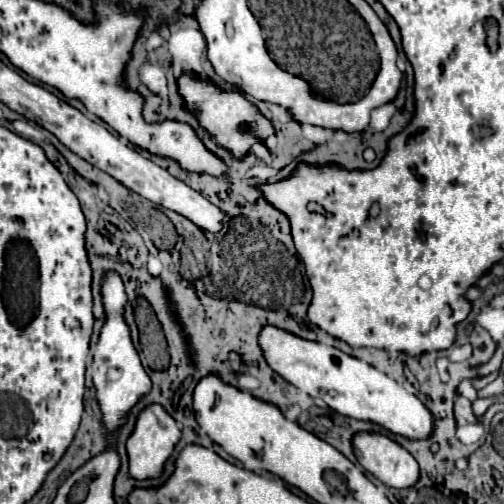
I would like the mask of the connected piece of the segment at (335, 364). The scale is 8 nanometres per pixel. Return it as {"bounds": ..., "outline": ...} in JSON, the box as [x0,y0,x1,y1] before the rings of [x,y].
{"bounds":[260,326,434,440],"outline":[[[266,326],[260,332],[260,346],[272,370],[276,370],[300,392],[324,400],[334,412],[356,420],[380,424],[388,432],[400,434],[408,440],[428,440],[432,436],[434,432],[432,412],[404,386],[400,386],[374,366],[358,358],[352,358],[336,350],[334,346],[310,342],[304,338],[296,338],[294,334],[288,334],[284,330],[276,330],[276,326]]]}

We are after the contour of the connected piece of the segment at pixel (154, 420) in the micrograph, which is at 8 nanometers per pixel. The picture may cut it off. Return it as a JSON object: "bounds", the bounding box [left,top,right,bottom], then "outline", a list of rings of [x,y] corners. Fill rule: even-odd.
{"bounds":[128,404,182,480],"outline":[[[158,404],[148,406],[136,422],[136,428],[132,432],[132,436],[128,438],[128,458],[130,458],[130,474],[136,480],[152,480],[152,478],[160,478],[164,472],[164,464],[166,460],[172,456],[178,440],[180,440],[182,432],[178,430],[174,418]]]}

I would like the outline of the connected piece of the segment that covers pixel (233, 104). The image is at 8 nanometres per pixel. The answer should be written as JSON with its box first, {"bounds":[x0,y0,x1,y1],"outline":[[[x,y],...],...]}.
{"bounds":[176,74,276,158],"outline":[[[180,74],[176,82],[178,82],[178,92],[184,100],[184,108],[192,112],[198,118],[200,126],[210,134],[210,138],[218,146],[226,148],[234,158],[244,158],[250,152],[252,144],[264,142],[266,138],[276,134],[270,120],[262,116],[262,112],[252,102],[248,102],[240,92],[222,90],[216,84],[200,80],[198,76],[192,74]]]}

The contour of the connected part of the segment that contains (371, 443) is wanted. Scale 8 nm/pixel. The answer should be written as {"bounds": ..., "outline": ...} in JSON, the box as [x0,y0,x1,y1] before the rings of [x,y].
{"bounds":[354,432,420,488],"outline":[[[360,432],[354,436],[354,454],[358,462],[382,484],[392,488],[412,488],[420,480],[420,466],[394,440],[382,434]]]}

